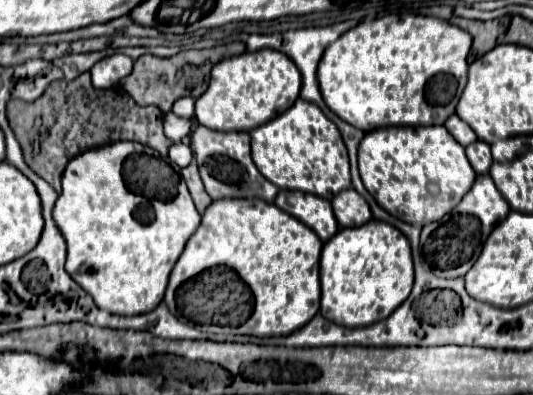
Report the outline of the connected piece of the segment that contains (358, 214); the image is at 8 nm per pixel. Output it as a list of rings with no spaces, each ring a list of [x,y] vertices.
[[[344,190],[332,198],[332,210],[340,228],[362,226],[362,222],[372,220],[368,202],[356,190]]]

